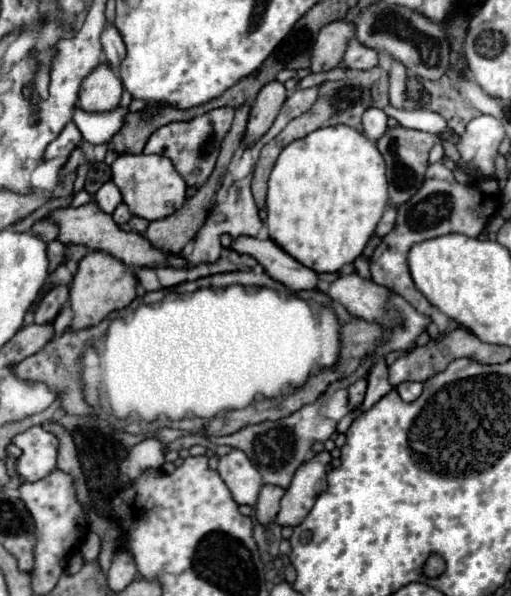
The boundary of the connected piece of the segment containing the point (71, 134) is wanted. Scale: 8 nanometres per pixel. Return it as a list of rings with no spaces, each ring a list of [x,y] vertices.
[[[69,123],[69,125],[61,131],[61,135],[47,145],[45,155],[43,155],[43,161],[55,159],[55,157],[59,157],[59,155],[61,155],[61,157],[69,157],[69,153],[79,145],[79,141],[81,141],[79,129],[75,127],[75,123]]]

